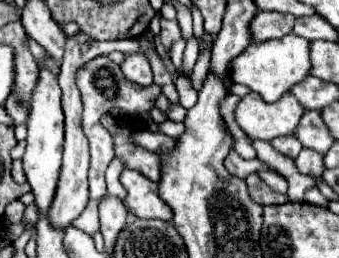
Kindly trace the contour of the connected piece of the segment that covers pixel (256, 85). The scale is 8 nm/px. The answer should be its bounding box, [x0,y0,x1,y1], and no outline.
[230,34,310,102]

